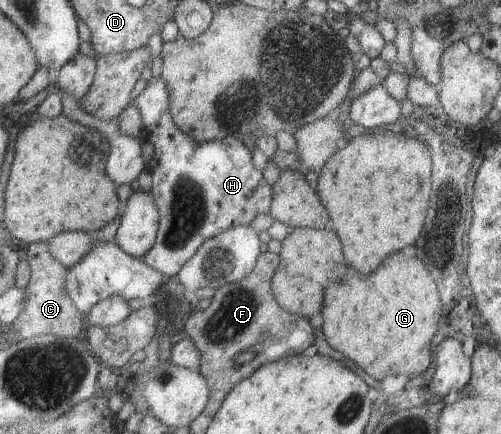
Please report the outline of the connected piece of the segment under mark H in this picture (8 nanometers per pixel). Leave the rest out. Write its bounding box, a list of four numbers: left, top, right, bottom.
[135,75,274,279]

